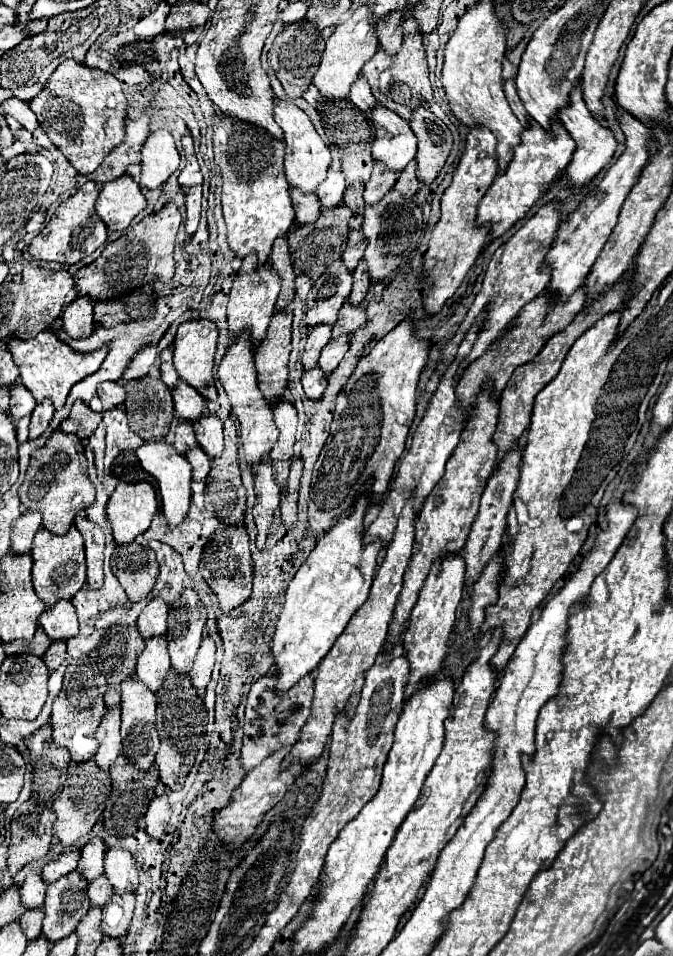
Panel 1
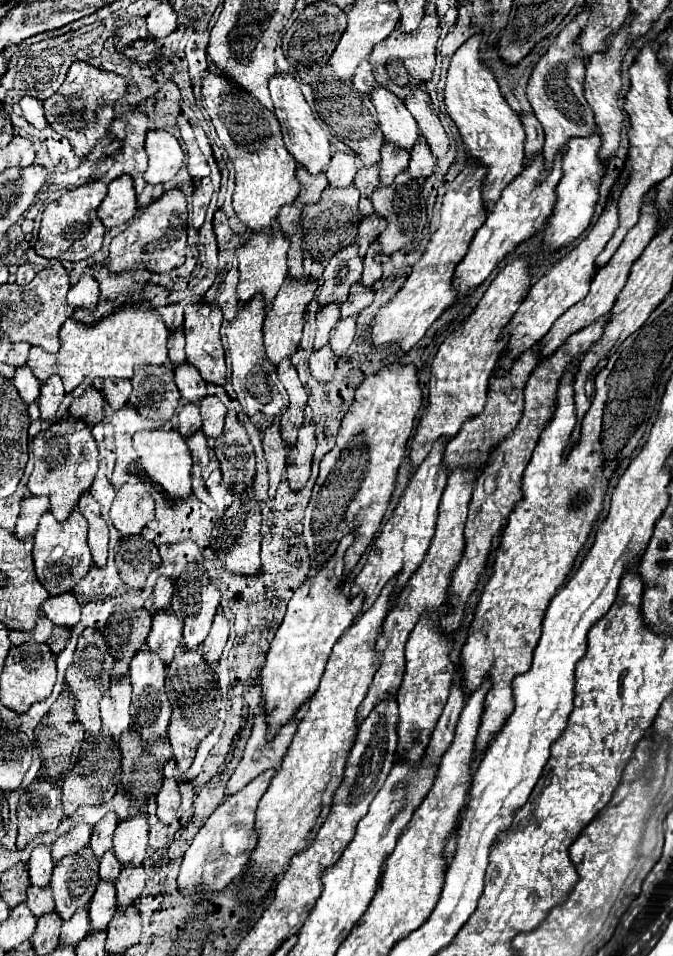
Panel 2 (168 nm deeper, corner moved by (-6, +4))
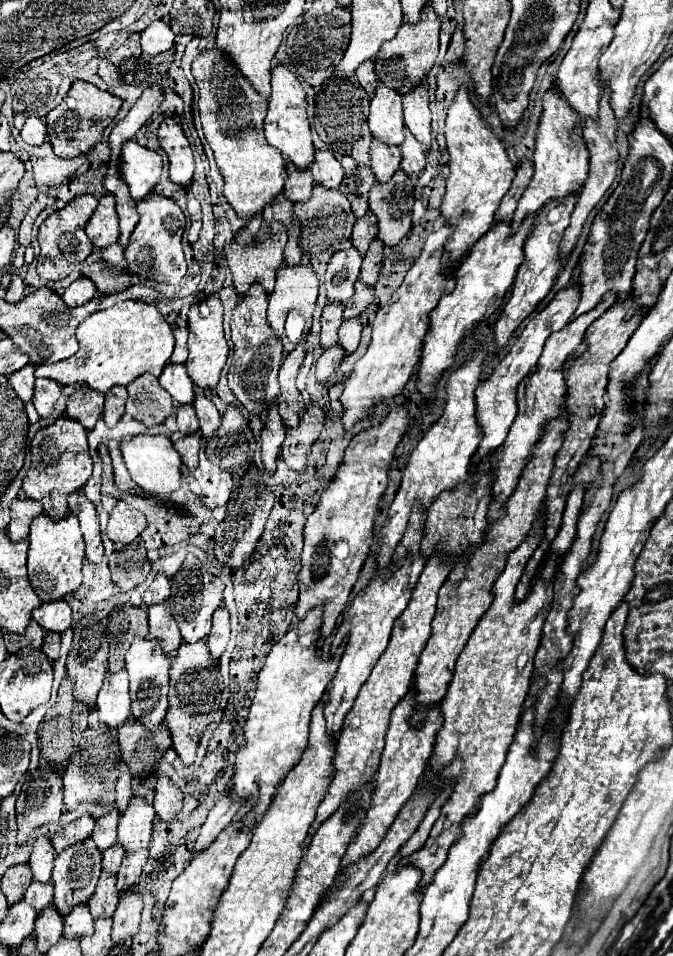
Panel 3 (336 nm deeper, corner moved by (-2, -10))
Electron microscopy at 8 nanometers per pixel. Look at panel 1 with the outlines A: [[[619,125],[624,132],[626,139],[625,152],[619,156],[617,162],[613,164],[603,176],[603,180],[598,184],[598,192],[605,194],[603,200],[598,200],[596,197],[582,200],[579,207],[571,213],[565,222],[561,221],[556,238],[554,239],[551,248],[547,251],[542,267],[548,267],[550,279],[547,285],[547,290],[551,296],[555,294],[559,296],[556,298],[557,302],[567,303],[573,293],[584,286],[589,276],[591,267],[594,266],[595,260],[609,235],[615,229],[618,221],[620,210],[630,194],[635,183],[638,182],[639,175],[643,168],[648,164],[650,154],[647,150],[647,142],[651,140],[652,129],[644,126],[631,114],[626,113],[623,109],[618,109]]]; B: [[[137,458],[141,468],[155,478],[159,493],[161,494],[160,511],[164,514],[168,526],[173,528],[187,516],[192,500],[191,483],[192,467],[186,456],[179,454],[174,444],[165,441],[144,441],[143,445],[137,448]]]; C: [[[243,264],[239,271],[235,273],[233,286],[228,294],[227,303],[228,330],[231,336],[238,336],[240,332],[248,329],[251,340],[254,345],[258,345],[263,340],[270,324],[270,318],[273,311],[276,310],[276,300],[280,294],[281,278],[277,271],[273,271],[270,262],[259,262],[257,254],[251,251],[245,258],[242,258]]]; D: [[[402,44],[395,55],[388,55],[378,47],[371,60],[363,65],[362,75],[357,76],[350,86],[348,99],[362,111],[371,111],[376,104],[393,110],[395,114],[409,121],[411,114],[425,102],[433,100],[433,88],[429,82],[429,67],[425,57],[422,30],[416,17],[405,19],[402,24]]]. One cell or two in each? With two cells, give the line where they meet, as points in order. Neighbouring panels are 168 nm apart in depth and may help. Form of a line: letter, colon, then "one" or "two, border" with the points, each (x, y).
A: one
B: one
C: one
D: two, border (361, 75), (367, 81), (370, 92), (378, 103)

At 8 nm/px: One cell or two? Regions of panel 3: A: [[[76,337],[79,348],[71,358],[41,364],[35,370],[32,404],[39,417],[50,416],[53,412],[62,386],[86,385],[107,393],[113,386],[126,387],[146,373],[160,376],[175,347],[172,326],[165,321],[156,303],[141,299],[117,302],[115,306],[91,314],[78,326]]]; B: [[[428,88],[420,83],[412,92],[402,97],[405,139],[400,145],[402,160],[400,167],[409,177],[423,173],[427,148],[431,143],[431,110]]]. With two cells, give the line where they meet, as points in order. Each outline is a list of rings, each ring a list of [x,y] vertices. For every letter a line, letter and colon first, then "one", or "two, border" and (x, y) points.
A: two, border (36, 379), (38, 377), (49, 377), (62, 385)
B: two, border (406, 129), (416, 138), (426, 148)

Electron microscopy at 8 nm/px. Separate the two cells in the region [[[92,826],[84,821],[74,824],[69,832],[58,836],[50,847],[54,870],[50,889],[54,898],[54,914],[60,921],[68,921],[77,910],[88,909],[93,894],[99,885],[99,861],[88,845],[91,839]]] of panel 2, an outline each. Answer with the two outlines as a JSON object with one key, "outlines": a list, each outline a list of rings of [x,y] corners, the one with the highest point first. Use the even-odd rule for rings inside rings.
{"outlines":[[[[84,821],[74,824],[69,832],[58,836],[50,847],[53,863],[58,863],[61,859],[76,854],[78,850],[88,846],[91,839],[92,826]]],[[[89,845],[61,859],[50,881],[55,916],[68,921],[77,910],[88,909],[99,881],[99,861]]]]}

